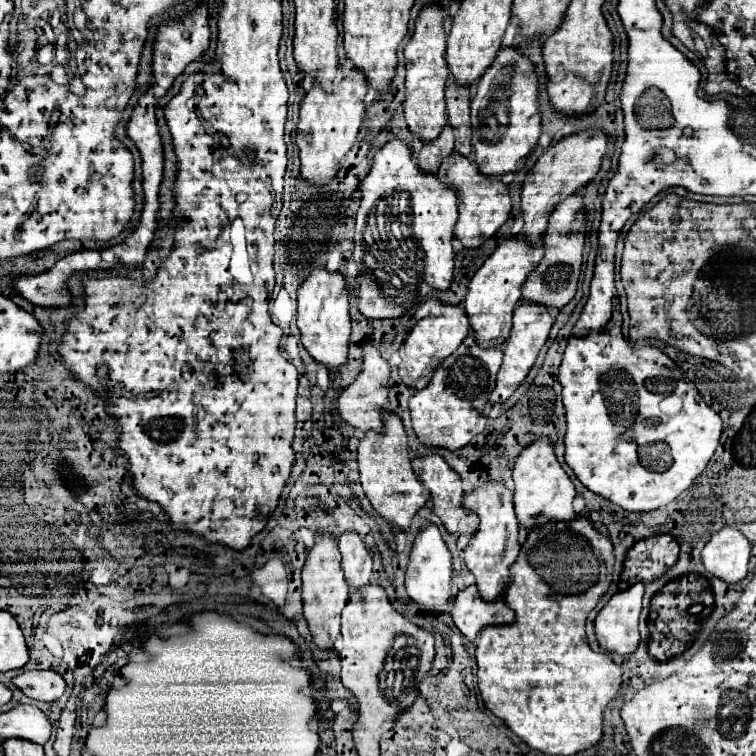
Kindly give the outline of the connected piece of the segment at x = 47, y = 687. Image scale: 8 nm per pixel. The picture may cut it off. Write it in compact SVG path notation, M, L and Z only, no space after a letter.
M30 670L30 672L22 672L12 682L26 696L30 696L34 700L42 700L42 702L54 702L66 690L64 678L58 672L54 672L54 670Z

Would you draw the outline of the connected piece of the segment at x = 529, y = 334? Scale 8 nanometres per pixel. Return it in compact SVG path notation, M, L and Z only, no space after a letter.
M520 304L516 310L514 310L514 324L512 324L512 332L510 332L510 338L504 346L504 362L498 370L498 380L496 380L496 388L492 390L490 394L490 402L496 404L496 402L504 402L520 384L522 380L526 378L528 370L532 368L532 364L536 362L536 356L540 352L540 348L544 346L544 342L548 340L548 334L550 334L550 328L554 324L554 318L550 314L548 308L540 306L540 304Z

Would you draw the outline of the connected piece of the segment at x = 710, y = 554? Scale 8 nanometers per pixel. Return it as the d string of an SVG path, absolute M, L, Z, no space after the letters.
M730 526L712 534L702 550L704 568L728 584L736 584L748 574L748 558L750 542L742 532Z

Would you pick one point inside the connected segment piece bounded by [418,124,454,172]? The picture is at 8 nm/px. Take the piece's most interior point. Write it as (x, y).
(433, 152)

